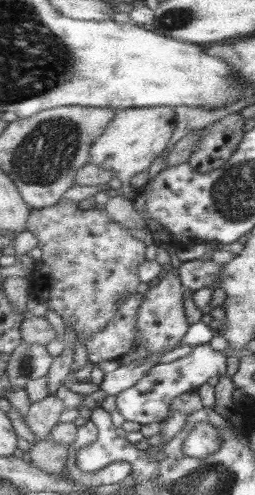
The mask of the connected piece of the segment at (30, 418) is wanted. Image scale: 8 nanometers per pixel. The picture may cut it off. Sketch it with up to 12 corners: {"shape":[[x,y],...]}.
{"shape":[[50,394],[33,403],[25,421],[38,441],[52,438],[65,402]]}

